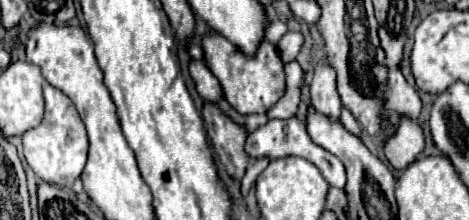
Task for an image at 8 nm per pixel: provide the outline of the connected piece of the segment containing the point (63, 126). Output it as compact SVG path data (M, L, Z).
M44 84L44 100L46 100L44 120L40 122L40 126L30 128L22 136L24 158L28 166L36 172L36 176L42 178L44 182L52 182L58 186L70 186L80 176L86 164L86 154L88 154L86 128L76 108L72 106L72 100L66 94L62 94L50 84Z

